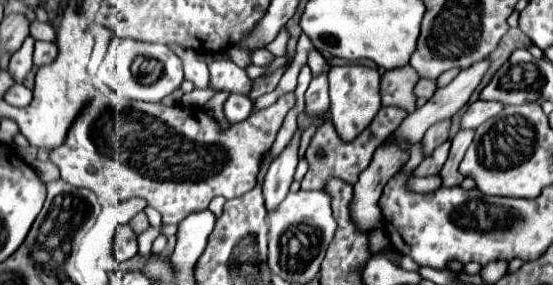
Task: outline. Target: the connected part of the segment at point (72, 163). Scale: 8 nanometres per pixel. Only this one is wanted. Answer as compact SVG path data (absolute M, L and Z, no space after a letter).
M105 87L75 119L65 143L53 149L49 159L59 165L61 179L69 185L87 187L97 197L105 199L107 195L113 199L145 197L149 205L163 215L163 223L179 223L189 213L207 209L211 199L217 195L233 199L253 189L255 177L259 173L261 153L275 141L275 133L281 129L281 123L293 103L295 95L285 93L271 107L247 117L241 123L231 125L227 131L219 131L219 125L203 109L183 105L163 107L161 103L131 101L115 95Z

